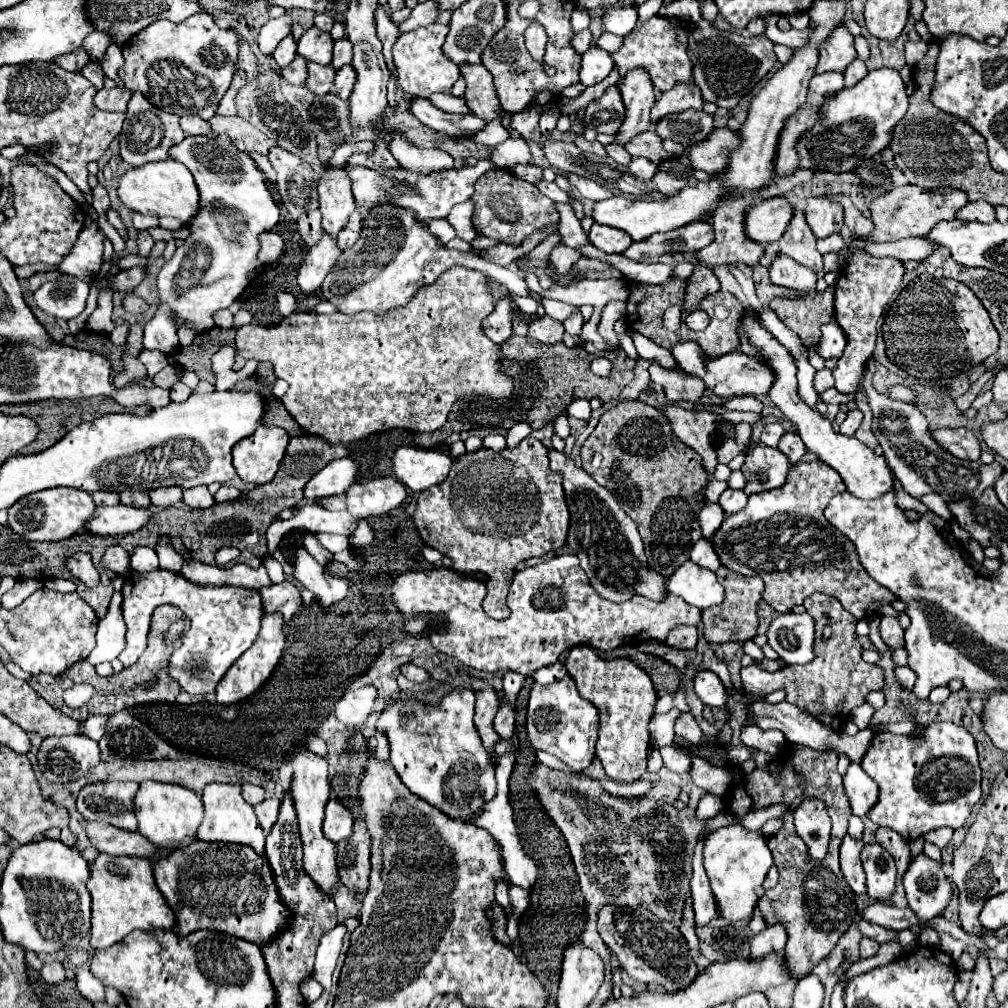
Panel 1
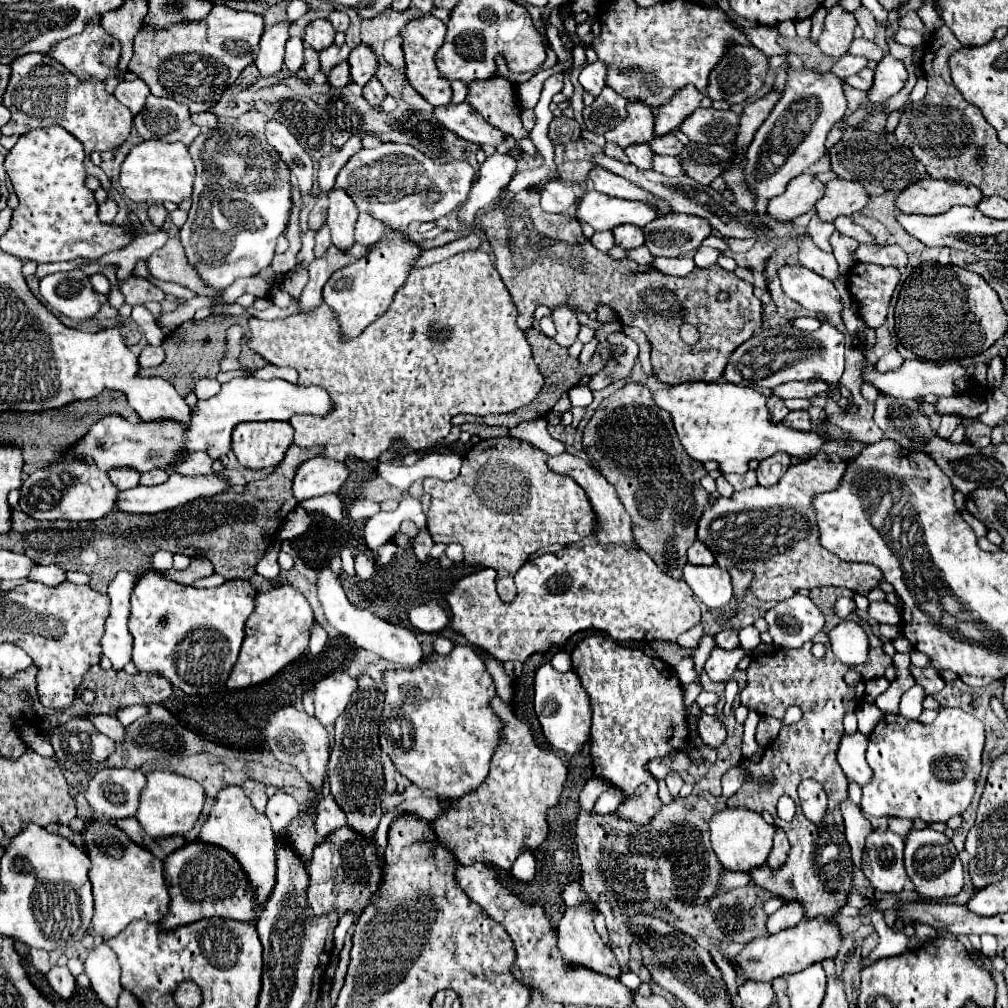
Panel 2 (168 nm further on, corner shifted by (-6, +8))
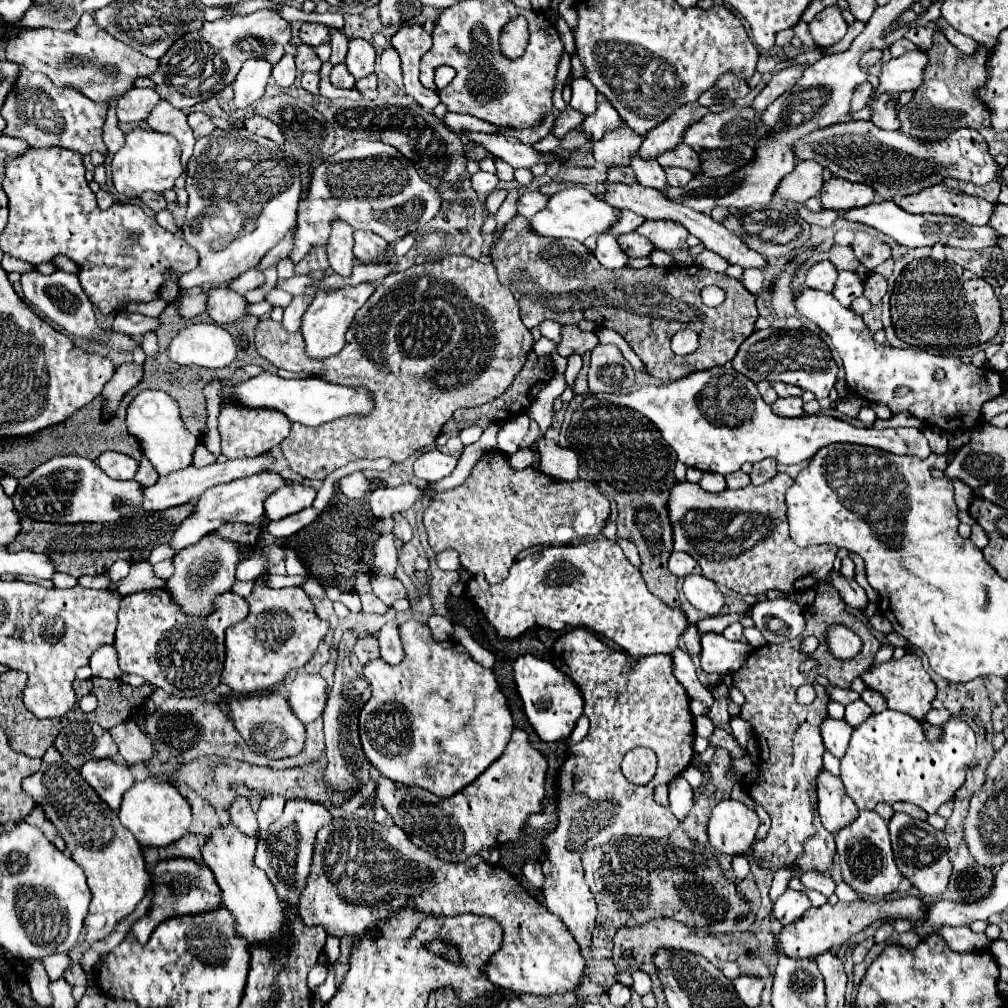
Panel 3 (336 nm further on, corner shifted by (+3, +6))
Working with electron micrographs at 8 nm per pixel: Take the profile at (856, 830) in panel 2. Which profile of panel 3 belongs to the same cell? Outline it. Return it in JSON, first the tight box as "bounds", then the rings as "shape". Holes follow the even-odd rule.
{"bounds":[816,769,858,833],"shape":[[[822,769],[816,779],[816,787],[818,787],[818,813],[824,827],[830,833],[838,831],[840,827],[846,827],[856,819],[858,809],[852,803],[850,795],[844,791],[840,777]]]}

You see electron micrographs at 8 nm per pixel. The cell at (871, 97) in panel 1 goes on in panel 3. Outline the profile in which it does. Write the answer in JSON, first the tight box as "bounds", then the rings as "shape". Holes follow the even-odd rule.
{"bounds":[878,51,928,93],"shape":[[[908,51],[882,65],[878,93],[916,91],[924,81],[928,55],[924,51]]]}

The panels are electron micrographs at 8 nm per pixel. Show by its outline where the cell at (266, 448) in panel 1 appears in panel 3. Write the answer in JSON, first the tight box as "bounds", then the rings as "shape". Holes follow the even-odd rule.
{"bounds":[218,399,292,459],"shape":[[[222,399],[220,415],[218,415],[218,431],[222,439],[222,455],[228,459],[242,459],[242,457],[256,457],[272,447],[280,445],[284,437],[290,433],[292,421],[280,411],[252,411],[248,407],[240,407],[232,403],[232,399]]]}

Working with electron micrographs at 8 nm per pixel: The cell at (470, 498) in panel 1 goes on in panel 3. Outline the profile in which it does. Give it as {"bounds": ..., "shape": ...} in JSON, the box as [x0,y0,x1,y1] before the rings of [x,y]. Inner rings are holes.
{"bounds":[424,451,610,583],"shape":[[[500,451],[486,455],[460,487],[430,497],[432,505],[424,511],[424,525],[432,549],[436,553],[456,549],[462,567],[472,575],[484,573],[488,583],[502,583],[520,551],[594,537],[610,517],[610,501],[592,481],[558,483],[530,467],[514,471]]]}

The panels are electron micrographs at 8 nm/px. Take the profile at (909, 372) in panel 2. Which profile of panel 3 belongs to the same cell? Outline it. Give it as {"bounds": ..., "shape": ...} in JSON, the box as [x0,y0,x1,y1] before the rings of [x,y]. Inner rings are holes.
{"bounds":[794,287,1004,431],"shape":[[[808,287],[794,299],[794,305],[800,315],[830,335],[832,345],[842,357],[850,391],[866,401],[884,401],[892,409],[892,415],[908,411],[922,423],[938,427],[940,431],[972,431],[980,421],[982,405],[1004,393],[1000,373],[990,367],[980,369],[972,363],[964,365],[960,357],[944,357],[922,349],[898,349],[876,343],[862,317],[852,313],[852,309],[842,307],[830,293]],[[900,387],[906,391],[904,395],[896,393]]]}

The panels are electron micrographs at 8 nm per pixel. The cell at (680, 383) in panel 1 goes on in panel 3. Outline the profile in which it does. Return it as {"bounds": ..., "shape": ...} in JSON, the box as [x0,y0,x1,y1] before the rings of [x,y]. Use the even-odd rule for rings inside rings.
{"bounds":[490,217,758,379],"shape":[[[514,217],[502,231],[502,235],[494,241],[490,255],[492,263],[498,271],[498,277],[502,283],[508,285],[512,295],[520,303],[522,311],[522,321],[528,329],[538,327],[542,321],[556,321],[560,325],[576,325],[582,319],[594,321],[598,327],[608,327],[616,333],[620,333],[628,345],[634,349],[634,353],[646,363],[648,373],[658,377],[658,379],[680,379],[686,377],[694,371],[710,369],[716,365],[726,365],[728,361],[734,359],[738,347],[746,337],[754,333],[754,321],[758,317],[756,305],[754,305],[754,295],[736,279],[730,279],[726,273],[712,273],[702,267],[646,267],[646,269],[632,269],[624,267],[618,271],[608,271],[602,267],[596,257],[588,251],[586,245],[580,241],[568,239],[568,245],[552,245],[556,243],[554,239],[534,235],[528,229],[528,219],[524,217]],[[706,285],[716,285],[724,289],[726,299],[720,307],[706,307],[700,299],[700,291]],[[680,329],[692,329],[700,337],[700,347],[690,353],[690,355],[676,355],[670,349],[670,339],[676,331]]]}

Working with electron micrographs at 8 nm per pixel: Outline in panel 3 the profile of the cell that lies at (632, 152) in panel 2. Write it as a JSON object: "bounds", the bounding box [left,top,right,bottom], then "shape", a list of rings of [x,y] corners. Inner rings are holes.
{"bounds":[630,155,668,191],"shape":[[[634,155],[630,167],[634,169],[640,185],[644,185],[644,187],[652,187],[652,189],[662,191],[668,185],[664,169],[656,161],[644,161],[638,155]]]}

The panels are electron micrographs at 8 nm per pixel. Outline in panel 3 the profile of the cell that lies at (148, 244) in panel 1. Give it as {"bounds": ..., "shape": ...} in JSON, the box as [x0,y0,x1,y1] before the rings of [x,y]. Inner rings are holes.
{"bounds":[140,191,166,213],"shape":[[[146,191],[142,197],[140,197],[154,213],[158,213],[158,211],[162,211],[162,209],[166,209],[166,199],[164,199],[164,195],[154,195],[152,191]]]}

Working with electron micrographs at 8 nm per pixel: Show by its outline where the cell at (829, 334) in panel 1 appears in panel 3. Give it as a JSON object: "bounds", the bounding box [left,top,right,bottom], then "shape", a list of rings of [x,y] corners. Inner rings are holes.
{"bounds":[732,329,838,399],"shape":[[[760,329],[754,331],[742,345],[736,357],[732,359],[732,365],[736,371],[748,375],[754,383],[766,379],[766,381],[782,381],[790,385],[798,385],[802,389],[808,389],[816,395],[816,399],[826,399],[830,389],[836,383],[838,367],[832,359],[832,353],[828,345],[822,341],[822,337],[816,331],[810,329]]]}

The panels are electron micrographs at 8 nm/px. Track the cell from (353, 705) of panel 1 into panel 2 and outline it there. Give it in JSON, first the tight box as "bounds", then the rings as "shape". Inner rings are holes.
{"bounds":[313,670,359,725],"shape":[[[341,670],[321,679],[313,691],[315,717],[323,725],[335,723],[335,719],[345,711],[345,705],[349,705],[349,699],[357,687],[359,687],[357,679],[349,677],[347,673]]]}

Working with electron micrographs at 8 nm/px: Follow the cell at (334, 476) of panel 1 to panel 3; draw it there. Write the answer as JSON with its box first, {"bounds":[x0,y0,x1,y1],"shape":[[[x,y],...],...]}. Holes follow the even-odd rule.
{"bounds":[264,481,316,521],"shape":[[[294,481],[294,485],[284,485],[266,499],[264,513],[270,521],[280,521],[286,515],[292,515],[292,513],[298,513],[300,509],[310,507],[314,497],[316,497],[316,491],[312,487],[306,487]]]}

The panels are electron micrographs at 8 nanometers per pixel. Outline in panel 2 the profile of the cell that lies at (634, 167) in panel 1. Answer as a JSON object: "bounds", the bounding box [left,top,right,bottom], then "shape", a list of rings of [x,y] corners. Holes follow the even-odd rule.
{"bounds":[653,155,683,177],"shape":[[[655,155],[655,157],[653,157],[653,169],[655,169],[657,173],[669,175],[669,177],[683,175],[681,163],[677,161],[677,157],[669,157],[669,155]]]}

